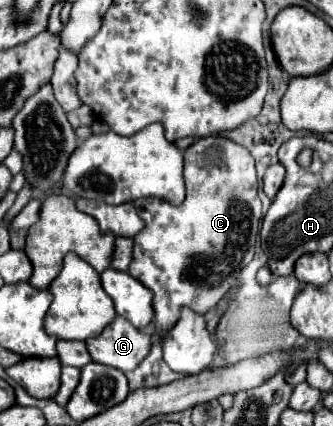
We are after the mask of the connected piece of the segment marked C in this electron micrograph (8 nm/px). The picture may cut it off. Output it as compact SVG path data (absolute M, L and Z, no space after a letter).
M217 136L197 140L183 154L187 196L181 206L171 206L159 198L139 198L133 202L145 226L133 238L133 262L129 266L129 274L153 292L153 324L157 340L163 340L167 336L167 330L175 326L175 320L179 320L183 308L195 310L197 314L207 314L211 308L219 304L225 292L239 278L243 266L247 266L253 260L253 248L261 220L255 160L251 158L247 148L231 142L229 138Z

